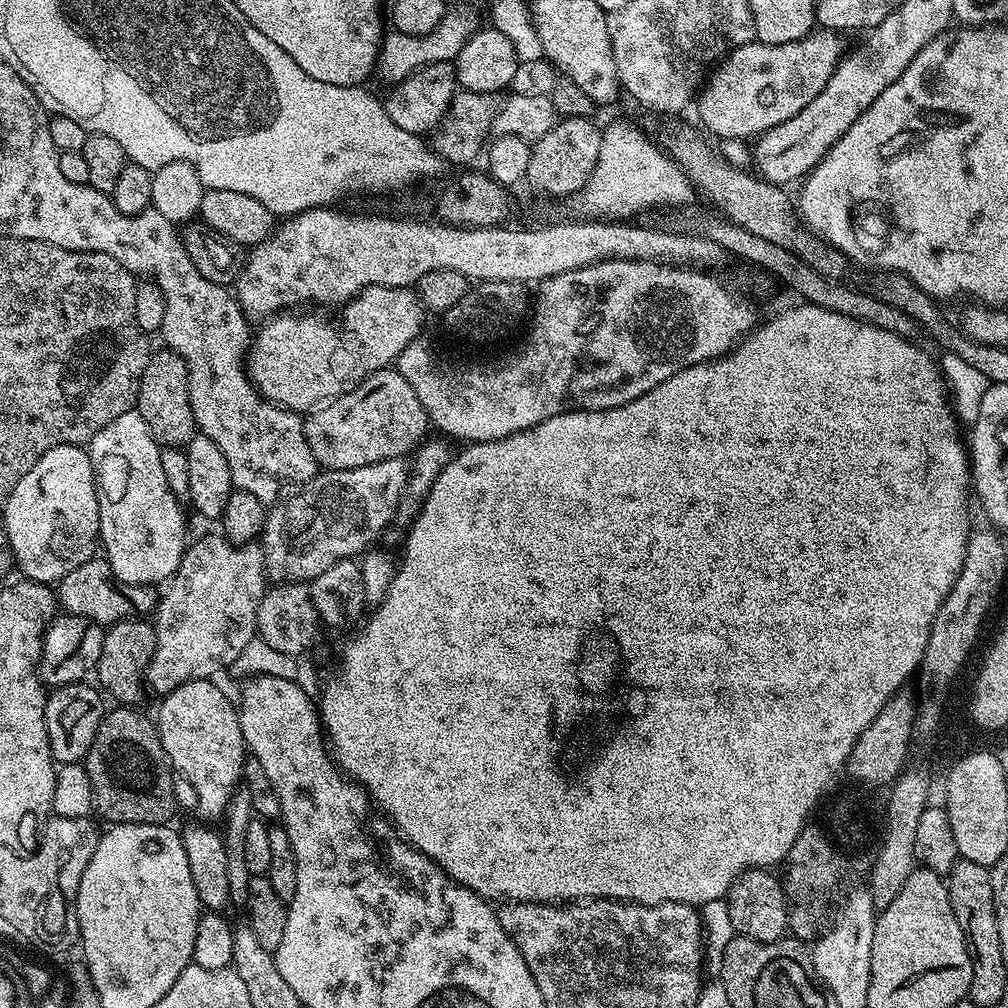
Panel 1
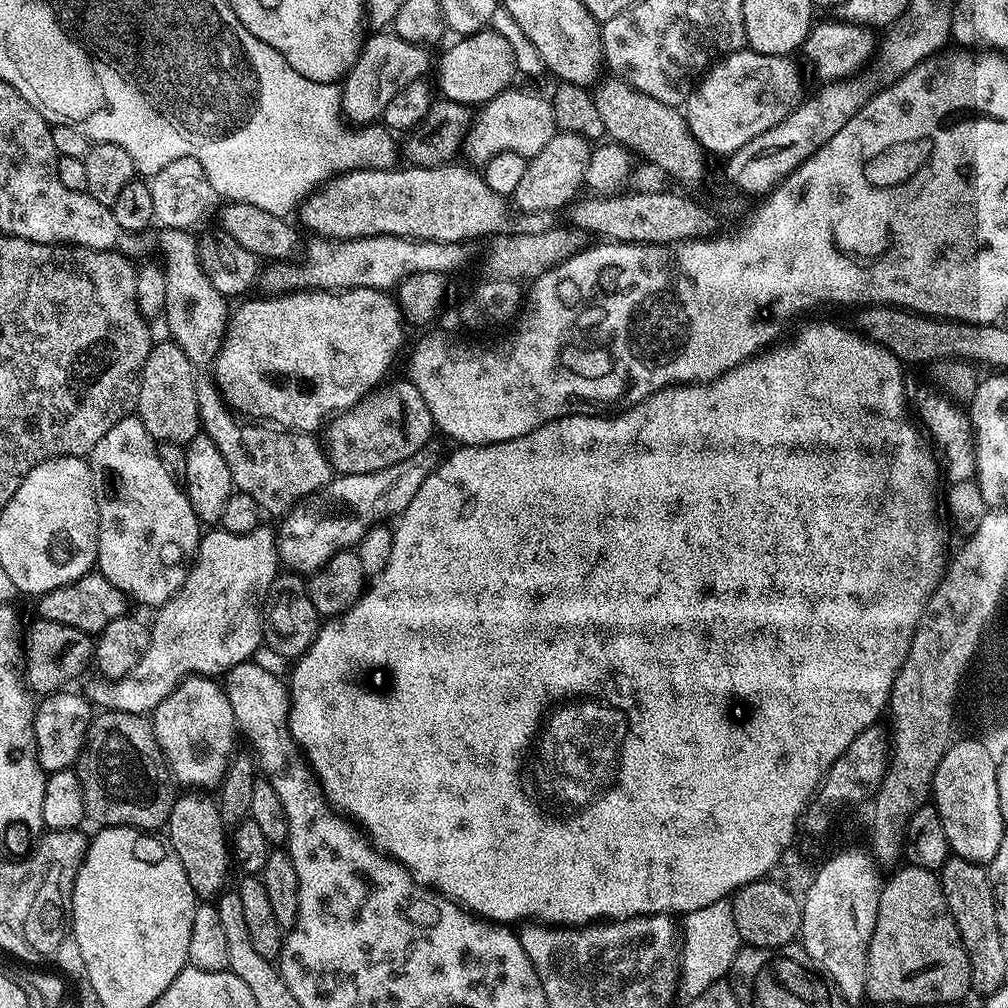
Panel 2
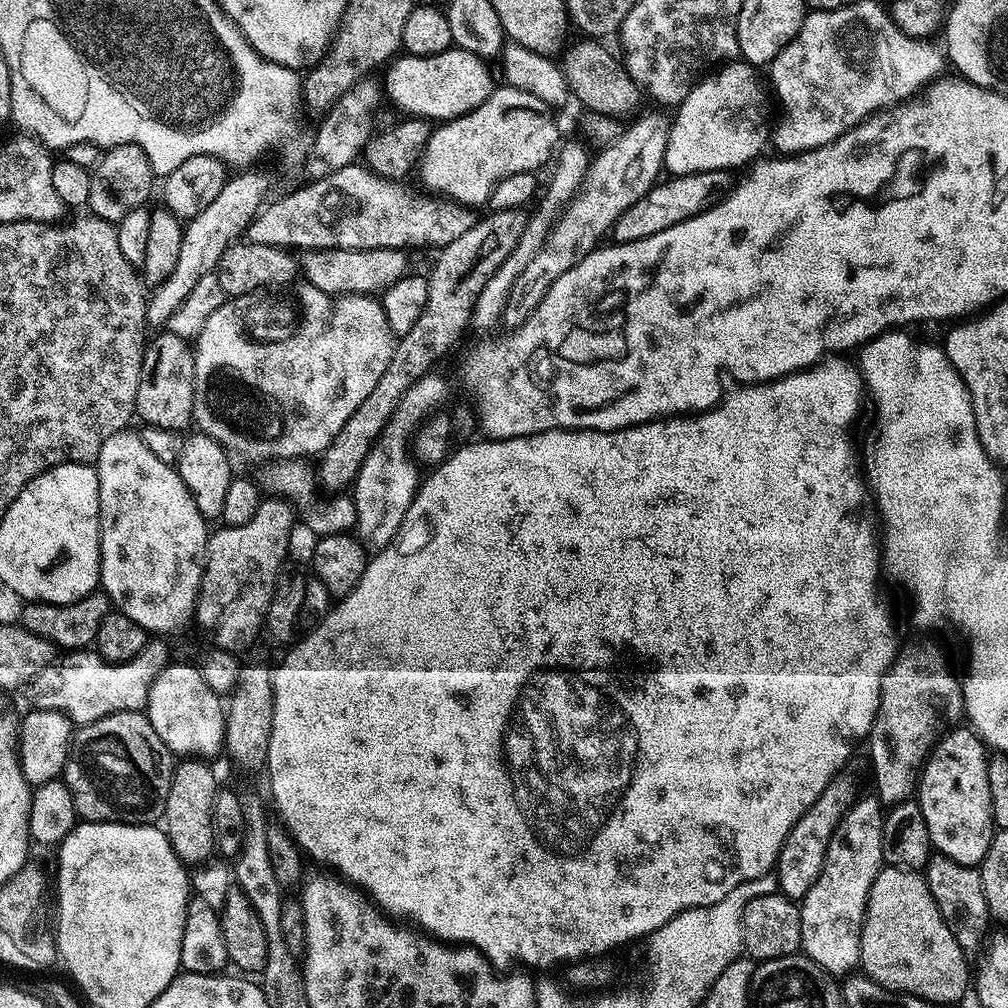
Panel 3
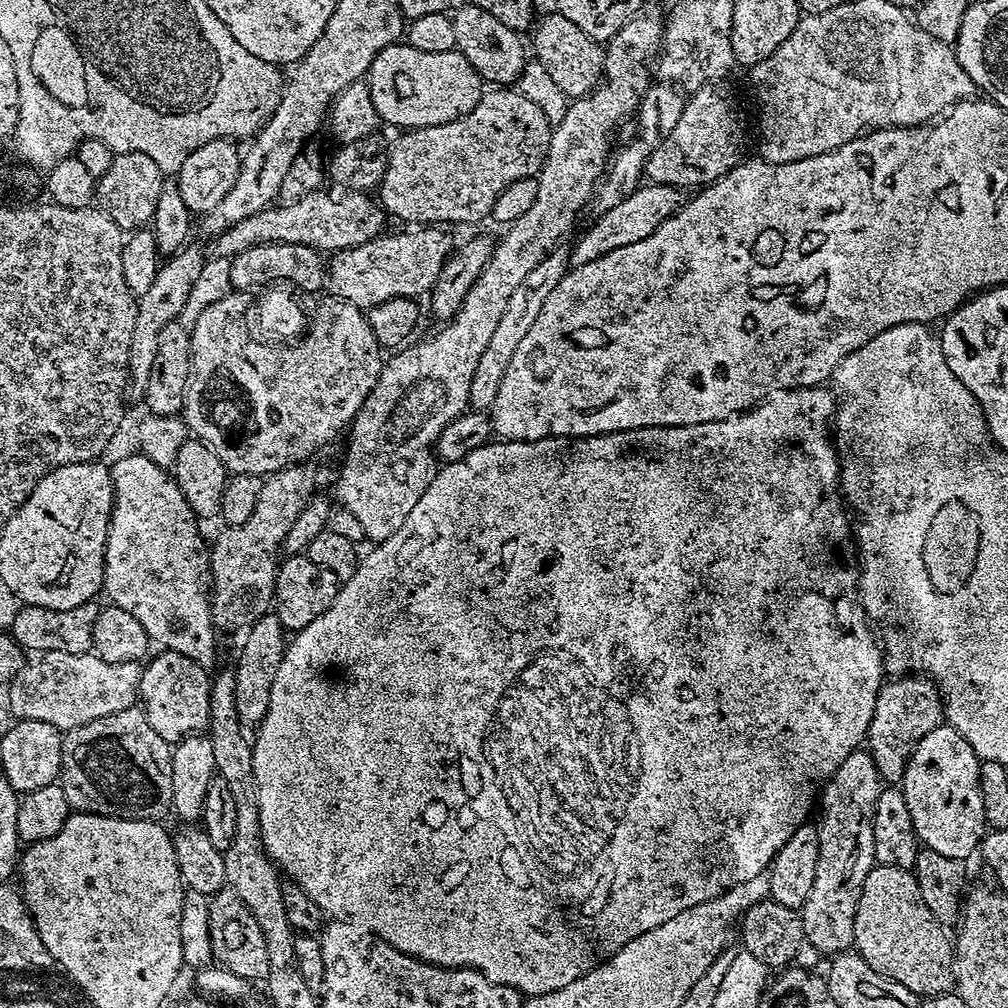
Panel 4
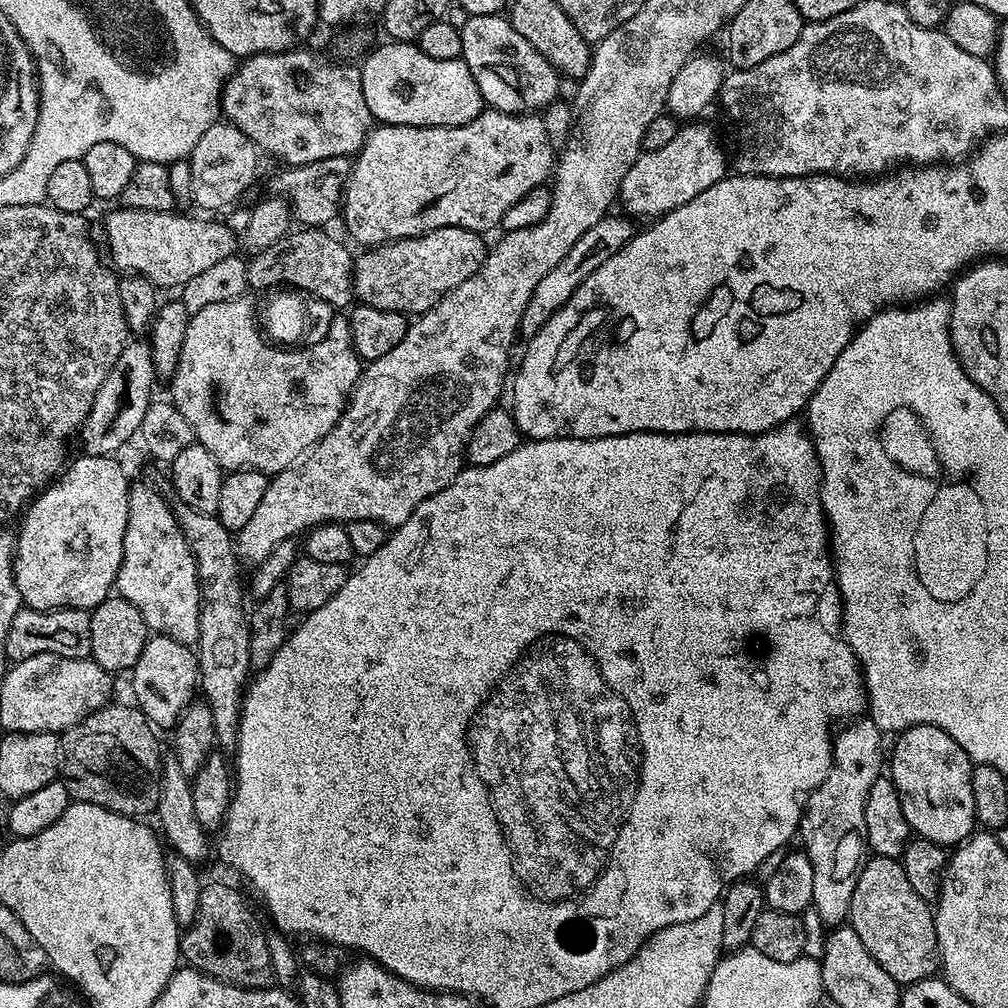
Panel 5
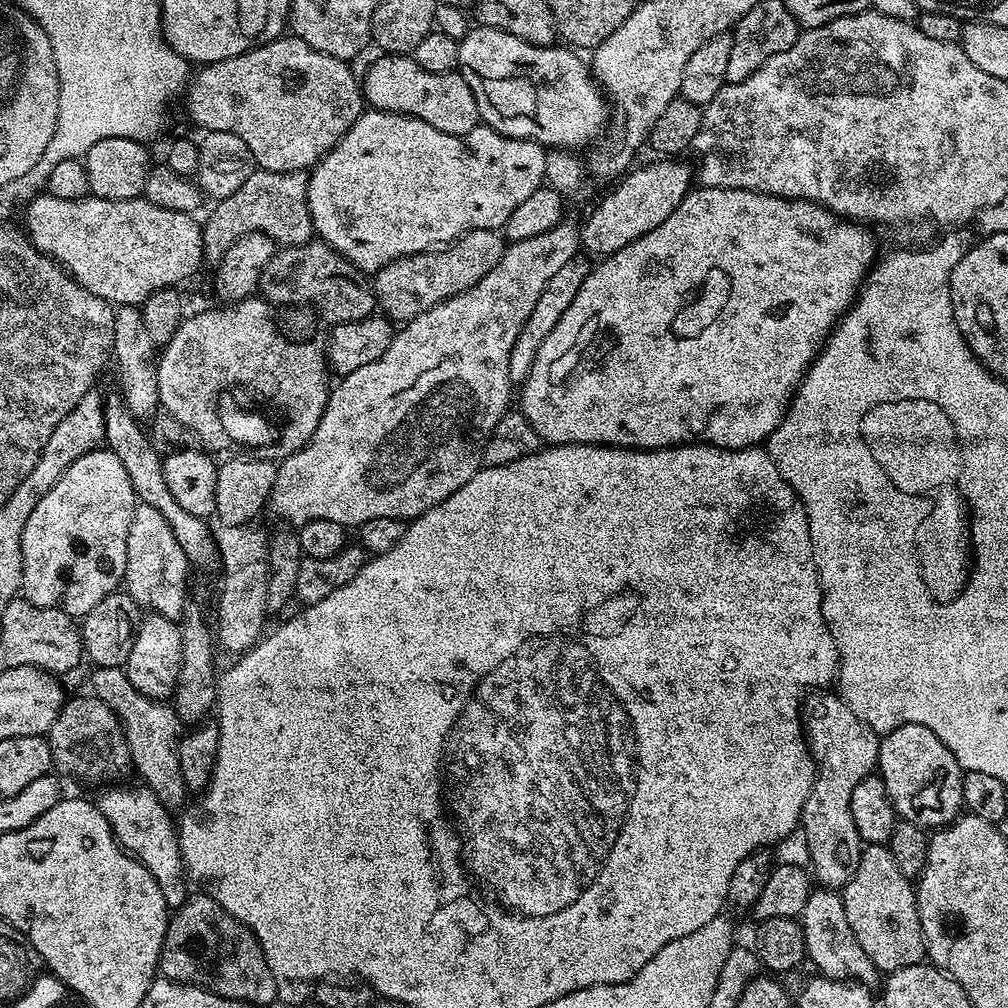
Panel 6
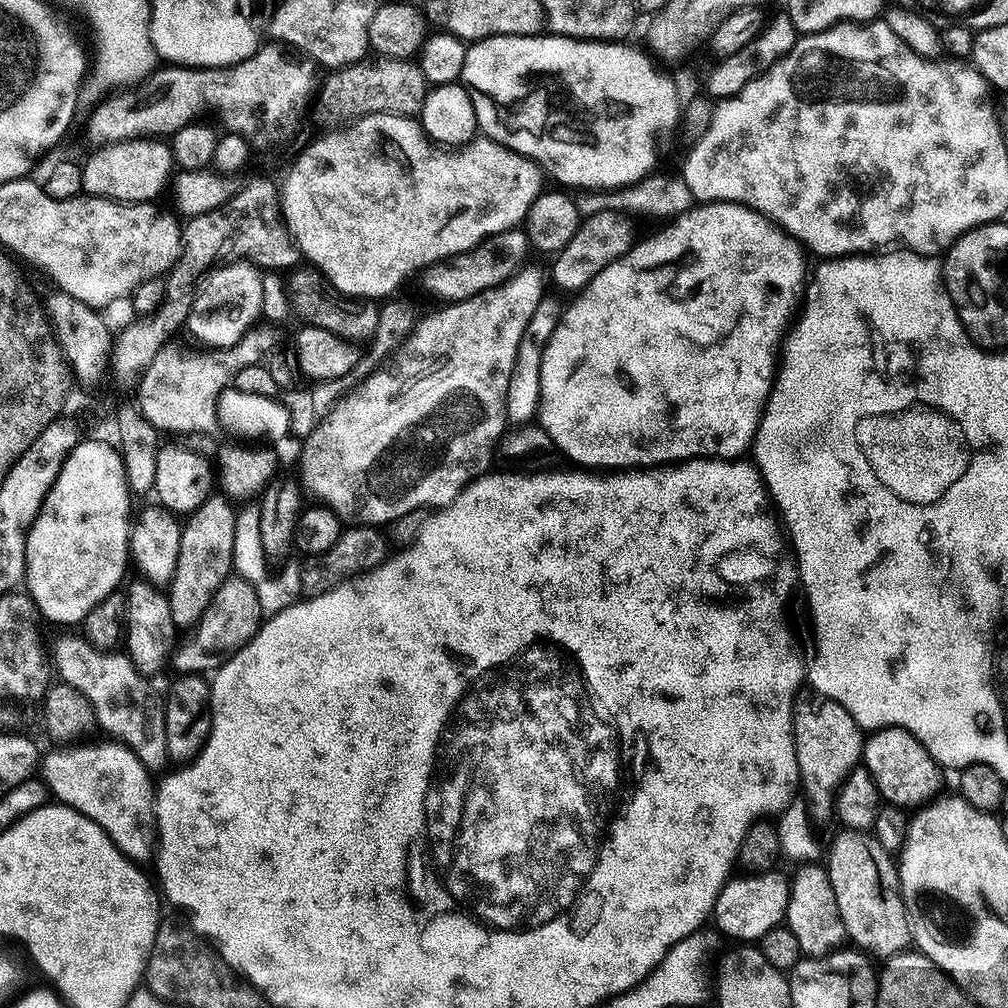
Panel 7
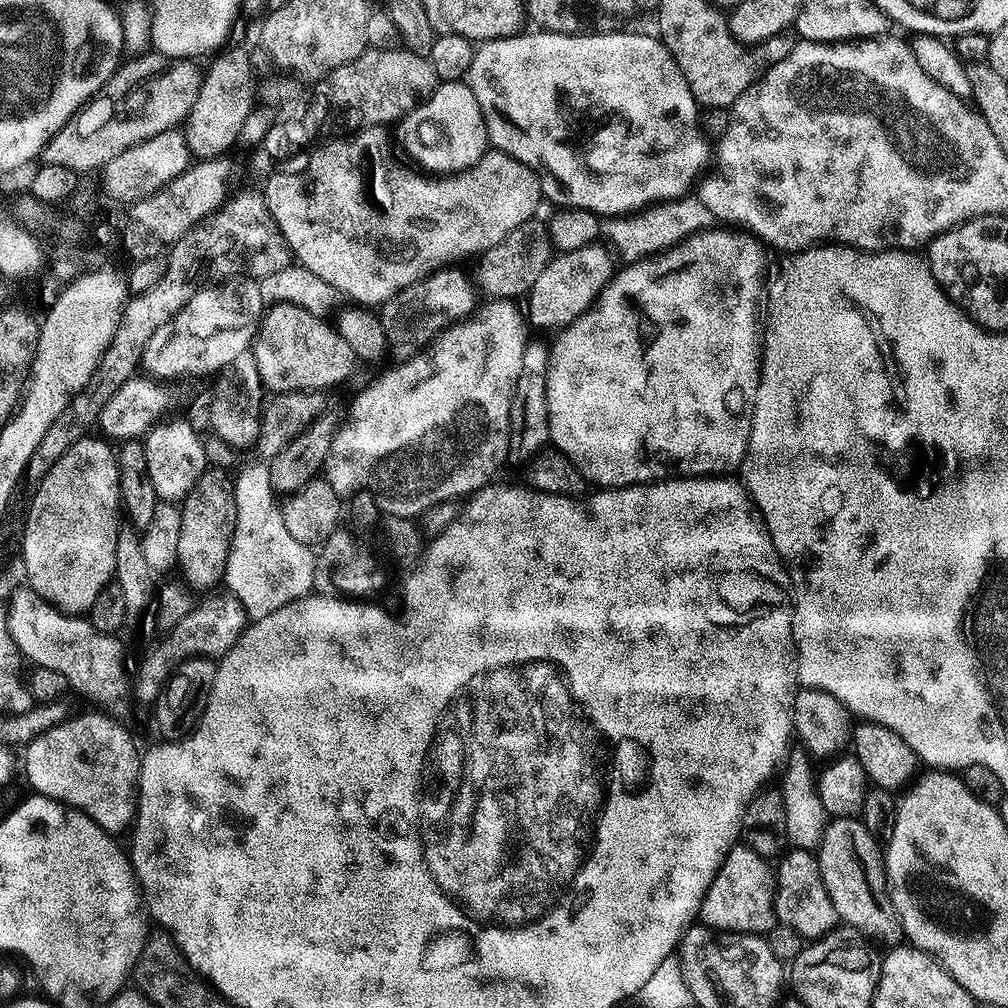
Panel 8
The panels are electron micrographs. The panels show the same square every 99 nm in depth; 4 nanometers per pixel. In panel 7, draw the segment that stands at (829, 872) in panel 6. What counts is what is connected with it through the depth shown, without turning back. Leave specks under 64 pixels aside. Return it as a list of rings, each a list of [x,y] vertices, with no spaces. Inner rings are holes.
[[[804,690],[797,695],[792,704],[792,733],[794,734],[803,799],[807,801],[808,812],[812,820],[817,825],[824,824],[828,819],[830,821],[833,819],[836,793],[844,784],[844,779],[861,763],[866,739],[865,729],[860,728],[858,722],[854,722],[854,718],[838,702],[825,696],[818,696],[815,691]]]

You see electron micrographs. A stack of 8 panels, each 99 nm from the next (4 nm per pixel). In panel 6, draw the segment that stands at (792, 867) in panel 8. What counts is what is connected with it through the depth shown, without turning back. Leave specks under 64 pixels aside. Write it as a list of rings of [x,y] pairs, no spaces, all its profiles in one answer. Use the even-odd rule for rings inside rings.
[[[817,887],[806,898],[806,906],[798,917],[804,941],[806,942],[806,956],[816,967],[819,975],[831,980],[854,980],[857,984],[872,986],[878,977],[878,970],[874,962],[870,962],[870,954],[862,950],[858,938],[854,938],[854,930],[850,930],[850,922],[846,922],[844,897],[839,891]]]

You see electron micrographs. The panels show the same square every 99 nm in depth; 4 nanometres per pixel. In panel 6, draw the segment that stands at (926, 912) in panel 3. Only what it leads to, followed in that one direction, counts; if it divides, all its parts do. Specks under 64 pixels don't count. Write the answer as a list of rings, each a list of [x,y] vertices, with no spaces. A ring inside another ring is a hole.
[[[869,844],[858,858],[858,868],[850,882],[842,889],[846,922],[854,930],[854,938],[862,945],[862,950],[870,954],[870,962],[881,973],[902,970],[902,966],[914,966],[926,956],[924,931],[918,918],[916,890],[913,881],[898,870],[894,854],[882,844]]]

